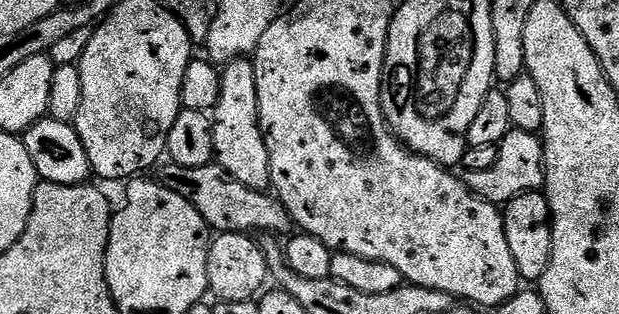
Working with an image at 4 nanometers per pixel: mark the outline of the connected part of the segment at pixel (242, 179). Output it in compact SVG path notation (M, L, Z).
M235 58L220 70L220 99L210 111L212 120L212 139L214 140L214 162L222 167L238 184L246 184L246 188L267 191L272 184L270 176L270 156L266 152L264 137L260 131L260 113L258 112L258 96L256 95L256 68L248 58Z

